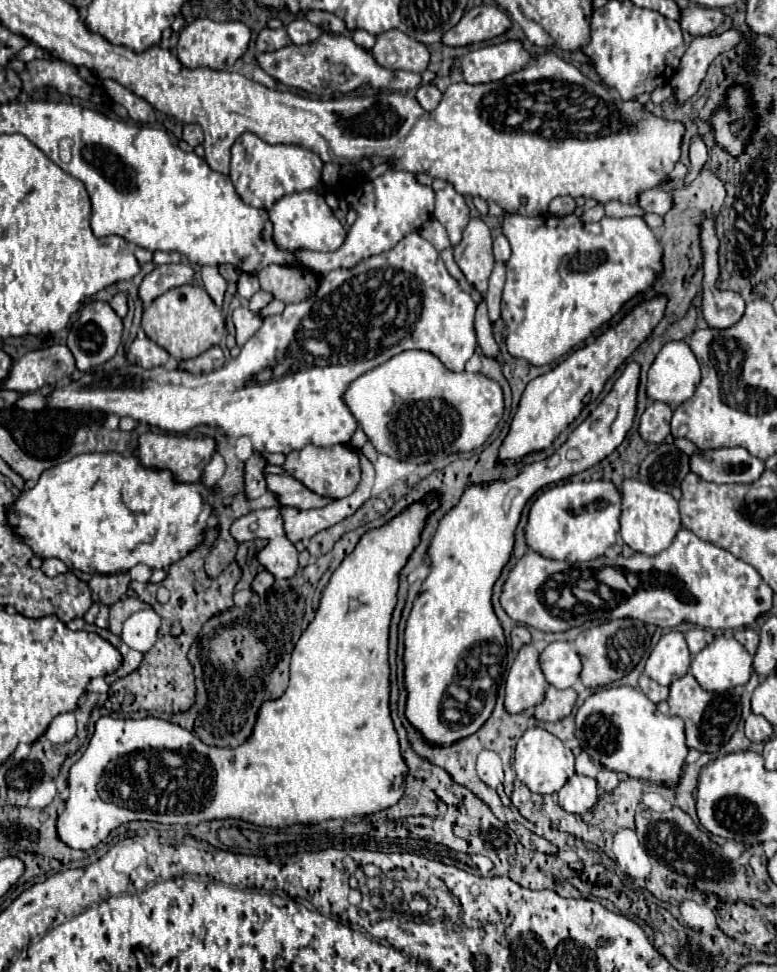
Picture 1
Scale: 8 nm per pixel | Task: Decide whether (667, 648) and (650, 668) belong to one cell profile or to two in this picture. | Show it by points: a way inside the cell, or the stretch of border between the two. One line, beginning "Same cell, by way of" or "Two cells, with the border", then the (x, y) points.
Same cell, by way of (656, 656)

